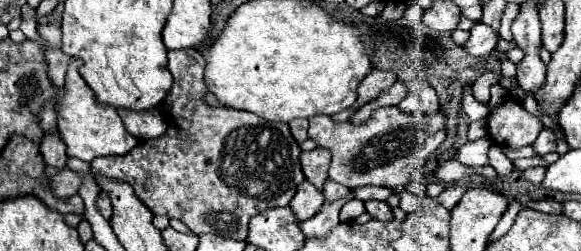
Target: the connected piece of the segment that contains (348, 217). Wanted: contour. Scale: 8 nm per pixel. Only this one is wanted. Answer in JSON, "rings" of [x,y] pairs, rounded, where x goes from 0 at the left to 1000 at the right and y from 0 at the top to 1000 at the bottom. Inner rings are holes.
{"rings":[[[604,793],[587,825],[587,880],[608,880],[621,849],[628,849],[628,809],[618,793]]]}

